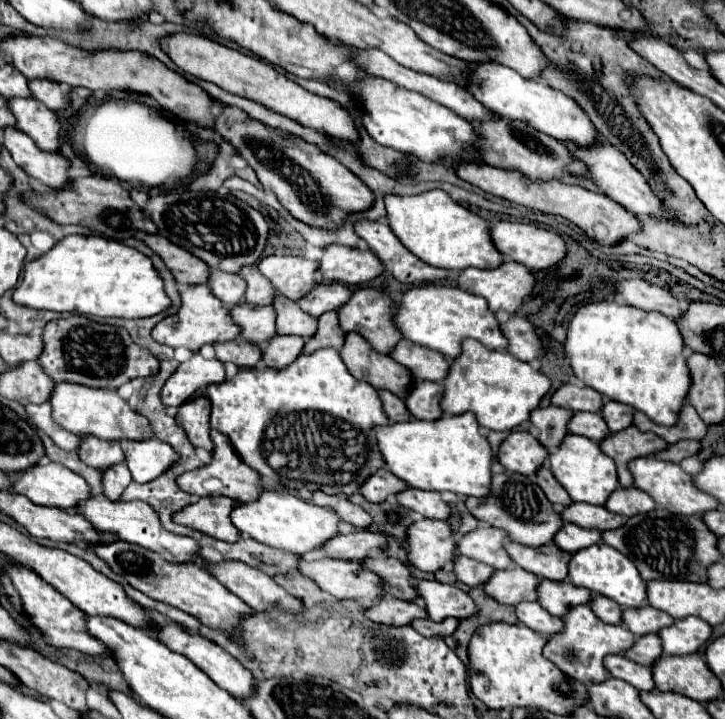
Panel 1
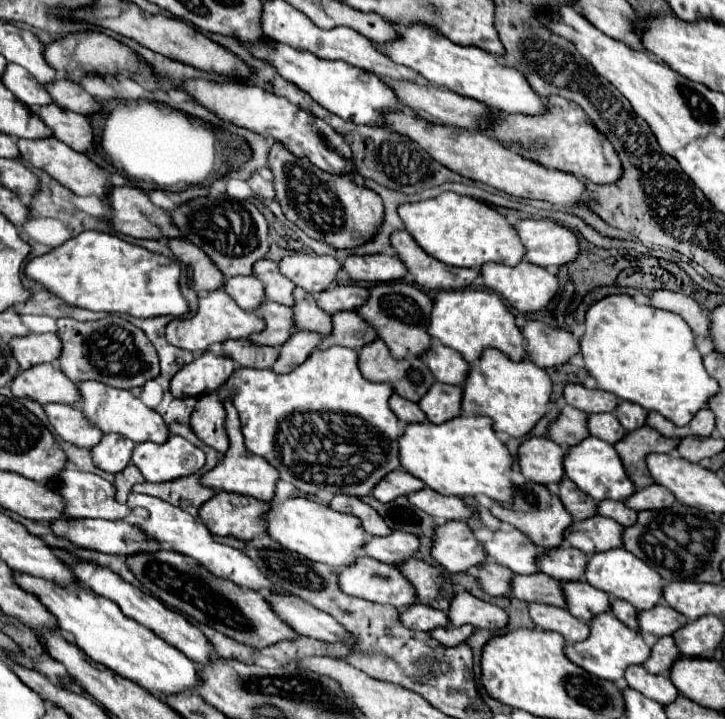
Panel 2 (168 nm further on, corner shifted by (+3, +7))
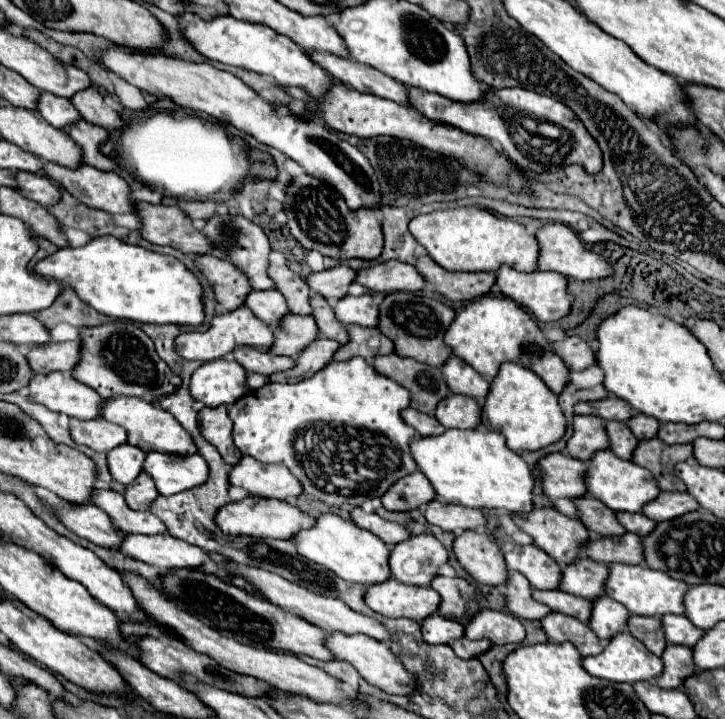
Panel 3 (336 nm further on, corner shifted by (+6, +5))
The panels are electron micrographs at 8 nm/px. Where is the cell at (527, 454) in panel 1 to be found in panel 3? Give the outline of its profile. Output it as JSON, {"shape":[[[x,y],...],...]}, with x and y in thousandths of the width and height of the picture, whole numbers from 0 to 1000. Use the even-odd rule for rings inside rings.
{"shape":[[[756,631],[742,643],[750,687],[759,695],[786,693],[794,695],[811,687],[806,662],[811,656],[811,643],[786,637],[781,631]]]}

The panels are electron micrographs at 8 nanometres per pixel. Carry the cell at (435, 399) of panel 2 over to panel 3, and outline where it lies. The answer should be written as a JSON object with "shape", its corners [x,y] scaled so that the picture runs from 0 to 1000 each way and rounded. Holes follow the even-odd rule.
{"shape":[[[621,548],[601,567],[601,581],[612,595],[659,595],[665,590],[665,562],[648,551]]]}

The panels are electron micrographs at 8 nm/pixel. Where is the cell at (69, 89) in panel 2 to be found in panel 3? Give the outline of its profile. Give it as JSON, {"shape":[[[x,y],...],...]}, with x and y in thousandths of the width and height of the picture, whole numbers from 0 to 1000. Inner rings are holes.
{"shape":[[[119,122],[116,128],[108,128],[99,136],[99,145],[108,150],[113,164],[119,170],[143,175],[149,181],[168,181],[174,172],[163,156],[157,156],[152,147],[146,147],[141,131],[132,122]]]}

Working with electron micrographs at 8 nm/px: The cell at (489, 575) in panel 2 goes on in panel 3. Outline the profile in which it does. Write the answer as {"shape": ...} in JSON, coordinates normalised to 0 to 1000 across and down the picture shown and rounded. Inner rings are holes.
{"shape":[[[703,796],[703,804],[698,809],[701,818],[701,848],[726,862],[748,862],[761,848],[734,832],[734,812],[714,796]]]}

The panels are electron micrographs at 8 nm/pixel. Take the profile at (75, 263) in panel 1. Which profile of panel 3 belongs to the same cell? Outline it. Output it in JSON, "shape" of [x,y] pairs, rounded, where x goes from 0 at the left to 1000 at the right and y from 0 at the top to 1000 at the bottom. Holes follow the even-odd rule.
{"shape":[[[157,328],[130,331],[113,345],[86,345],[50,367],[50,381],[105,403],[110,417],[152,442],[196,451],[276,453],[281,448],[279,395],[240,356],[174,339]]]}

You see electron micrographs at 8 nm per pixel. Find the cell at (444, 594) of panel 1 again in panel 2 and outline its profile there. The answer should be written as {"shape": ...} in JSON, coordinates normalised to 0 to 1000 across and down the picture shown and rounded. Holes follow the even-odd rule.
{"shape":[[[630,823],[622,832],[617,860],[625,871],[652,868],[655,873],[672,873],[672,876],[686,876],[699,868],[697,848],[691,848],[683,840],[661,834],[647,823]]]}

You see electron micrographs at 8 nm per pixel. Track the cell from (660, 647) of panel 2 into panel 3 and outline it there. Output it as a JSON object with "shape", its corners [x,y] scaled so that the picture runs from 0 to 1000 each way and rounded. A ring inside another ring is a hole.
{"shape":[[[921,896],[913,910],[913,918],[916,918],[916,935],[902,949],[916,960],[932,960],[943,951],[949,940],[954,940],[954,935],[960,937],[954,901]]]}

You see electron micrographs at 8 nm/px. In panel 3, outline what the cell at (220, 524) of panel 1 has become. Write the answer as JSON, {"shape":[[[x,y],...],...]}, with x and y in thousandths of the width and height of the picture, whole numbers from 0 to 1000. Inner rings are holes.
{"shape":[[[342,690],[331,698],[312,701],[301,715],[298,726],[303,734],[317,743],[317,745],[353,745],[353,748],[386,748],[386,751],[403,751],[414,737],[430,734],[436,723],[408,704],[392,698],[392,695],[378,695],[378,693],[359,693],[359,690]]]}

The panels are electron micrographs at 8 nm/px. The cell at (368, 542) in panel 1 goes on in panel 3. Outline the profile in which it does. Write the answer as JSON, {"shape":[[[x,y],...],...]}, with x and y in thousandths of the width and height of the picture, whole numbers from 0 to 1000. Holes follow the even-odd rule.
{"shape":[[[579,743],[579,745],[568,745],[568,748],[552,754],[552,759],[546,757],[541,762],[538,793],[541,793],[541,801],[560,815],[593,815],[593,809],[604,801],[604,790],[610,784],[615,784],[618,779],[621,779],[621,771],[610,759],[607,751],[601,751],[596,743]]]}

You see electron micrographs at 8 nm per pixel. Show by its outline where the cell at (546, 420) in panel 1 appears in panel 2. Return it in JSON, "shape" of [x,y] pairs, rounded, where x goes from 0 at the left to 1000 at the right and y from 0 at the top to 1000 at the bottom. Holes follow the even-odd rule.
{"shape":[[[779,562],[771,579],[757,590],[757,609],[771,620],[785,623],[793,615],[801,615],[807,606],[812,606],[807,595],[807,584],[810,584],[810,576],[804,579],[796,567]]]}

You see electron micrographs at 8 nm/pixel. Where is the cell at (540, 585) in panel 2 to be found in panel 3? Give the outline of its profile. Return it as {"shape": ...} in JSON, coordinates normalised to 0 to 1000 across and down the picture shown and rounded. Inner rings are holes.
{"shape":[[[737,821],[737,834],[759,843],[764,851],[772,851],[772,854],[781,854],[781,857],[789,857],[789,860],[797,860],[806,868],[814,865],[814,854],[817,854],[817,837],[814,834],[789,829],[789,826],[775,823],[775,821],[767,821],[767,823]]]}

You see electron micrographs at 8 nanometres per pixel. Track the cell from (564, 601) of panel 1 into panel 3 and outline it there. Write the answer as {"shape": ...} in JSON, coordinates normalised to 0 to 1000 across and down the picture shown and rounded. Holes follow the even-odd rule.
{"shape":[[[830,829],[828,834],[817,837],[817,860],[814,860],[814,873],[822,879],[828,890],[844,890],[852,879],[861,879],[866,871],[869,851],[852,840],[850,834]]]}

